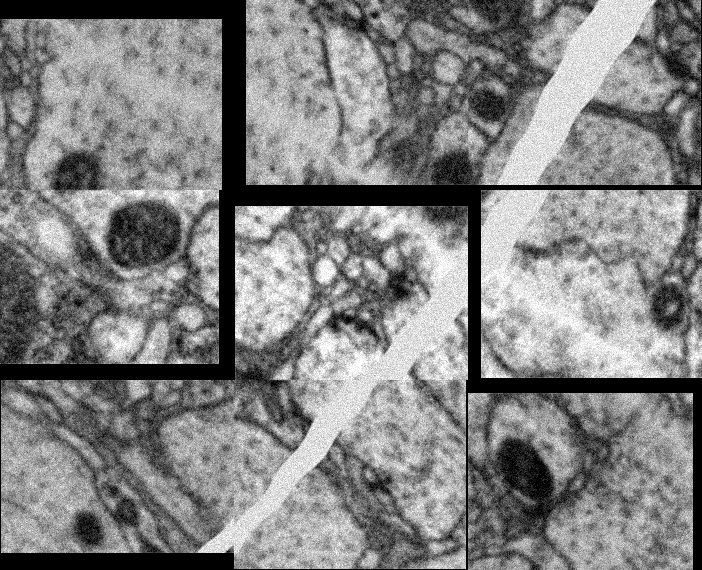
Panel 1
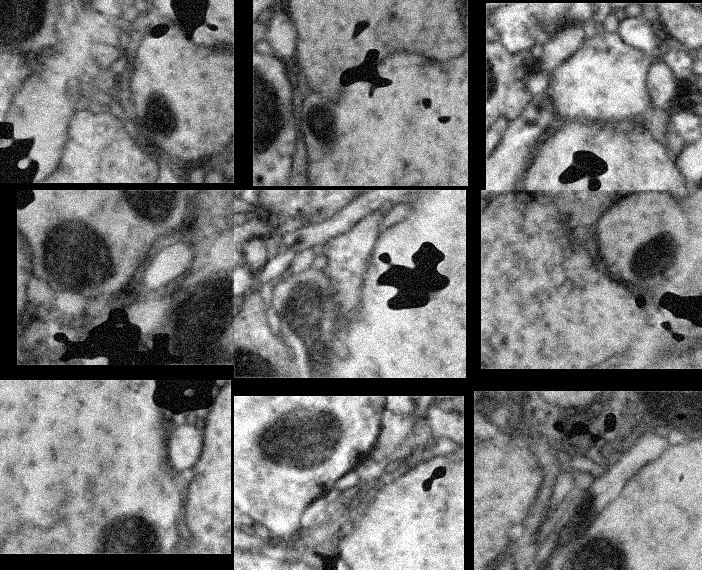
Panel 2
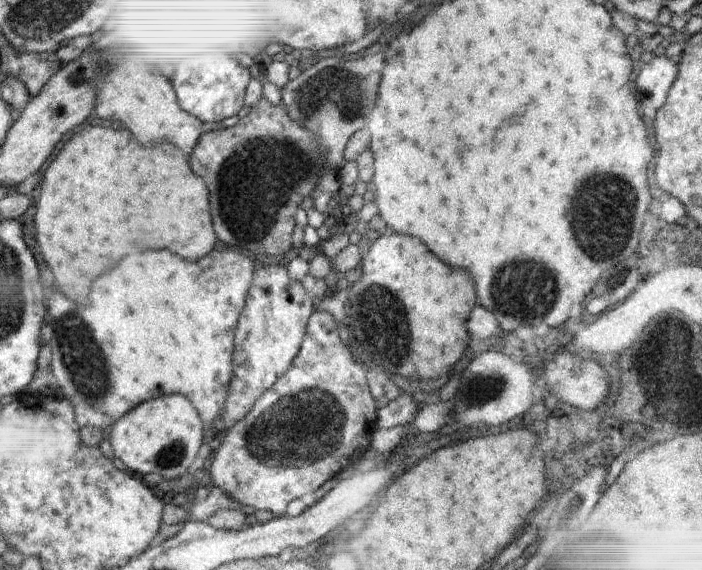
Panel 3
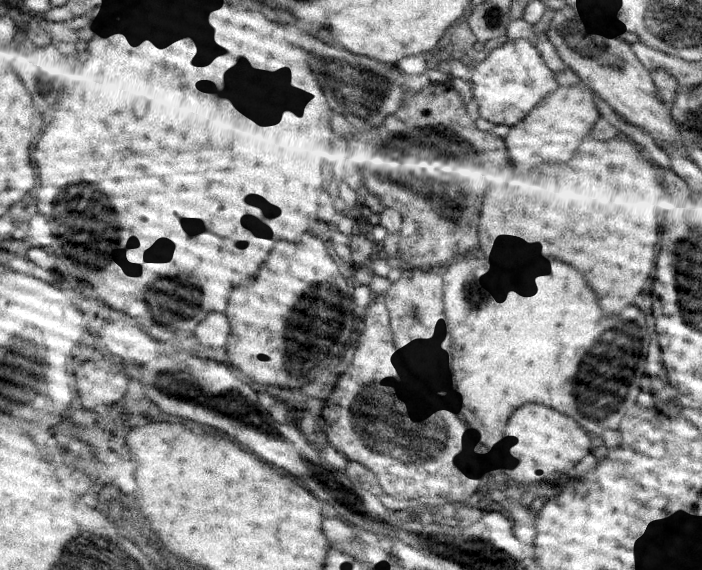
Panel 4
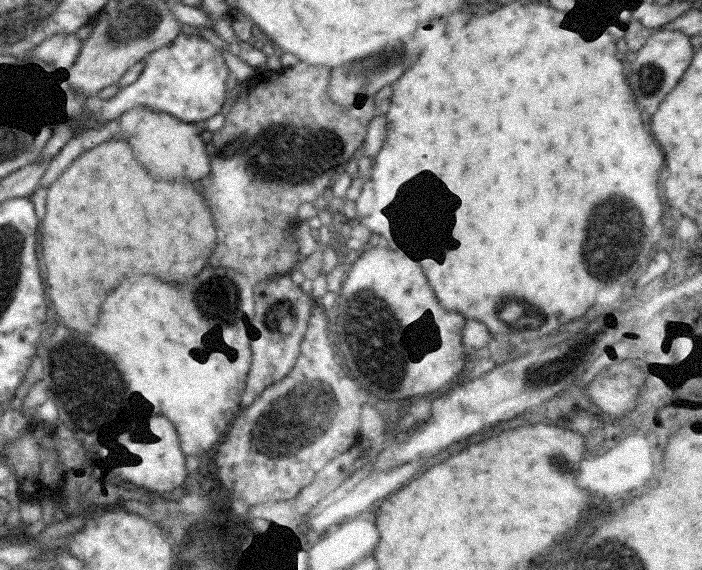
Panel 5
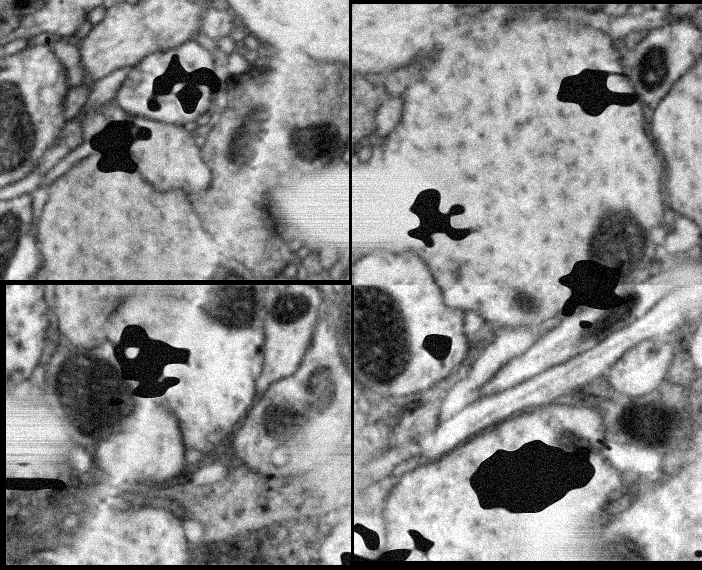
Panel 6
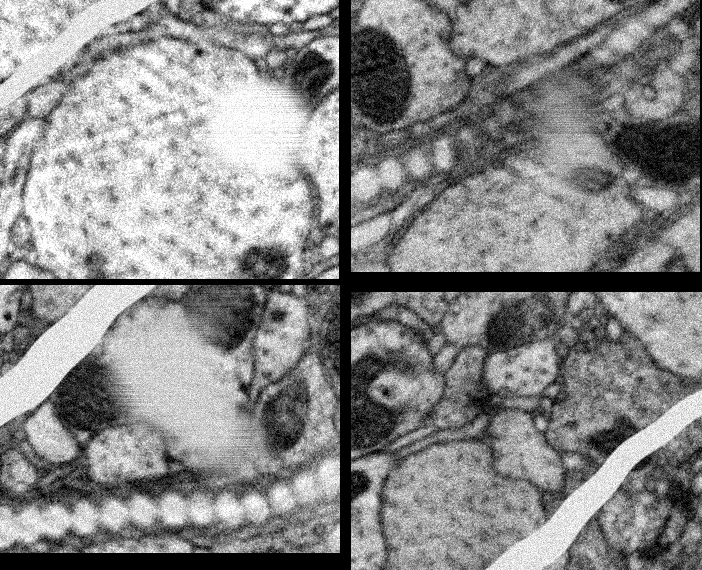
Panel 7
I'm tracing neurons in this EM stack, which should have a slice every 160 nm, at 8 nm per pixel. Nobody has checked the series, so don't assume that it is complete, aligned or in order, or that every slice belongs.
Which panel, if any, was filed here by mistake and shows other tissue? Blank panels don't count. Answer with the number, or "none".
none

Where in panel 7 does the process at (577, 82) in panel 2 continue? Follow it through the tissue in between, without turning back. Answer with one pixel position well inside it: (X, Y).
(521, 450)

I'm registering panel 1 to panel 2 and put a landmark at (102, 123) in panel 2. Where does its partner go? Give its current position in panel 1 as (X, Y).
(350, 331)

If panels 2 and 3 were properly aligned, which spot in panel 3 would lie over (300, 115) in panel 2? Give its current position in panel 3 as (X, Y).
(51, 303)

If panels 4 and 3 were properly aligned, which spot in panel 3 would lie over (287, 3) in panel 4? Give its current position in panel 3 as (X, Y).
(422, 1)

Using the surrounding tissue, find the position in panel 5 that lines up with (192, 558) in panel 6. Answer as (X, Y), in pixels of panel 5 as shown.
(184, 569)

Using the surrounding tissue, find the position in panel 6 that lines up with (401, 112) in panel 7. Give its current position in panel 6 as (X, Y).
(395, 376)

